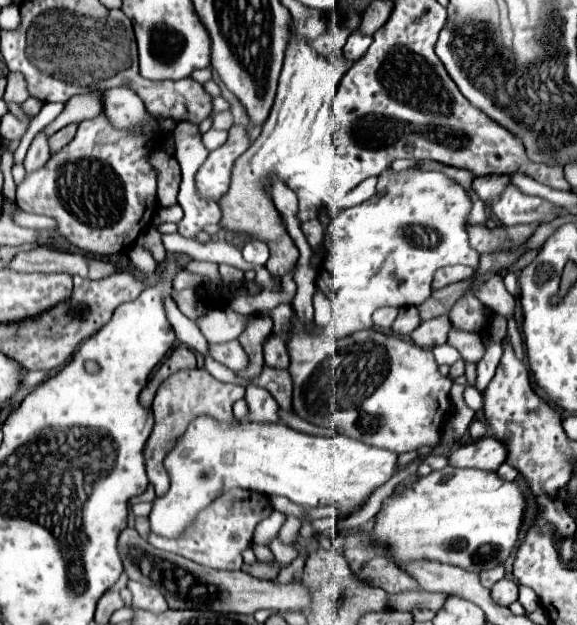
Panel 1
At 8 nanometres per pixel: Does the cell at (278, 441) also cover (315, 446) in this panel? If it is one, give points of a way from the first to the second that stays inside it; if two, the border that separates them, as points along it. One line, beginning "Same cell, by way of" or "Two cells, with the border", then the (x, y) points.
Same cell, by way of (312, 449)

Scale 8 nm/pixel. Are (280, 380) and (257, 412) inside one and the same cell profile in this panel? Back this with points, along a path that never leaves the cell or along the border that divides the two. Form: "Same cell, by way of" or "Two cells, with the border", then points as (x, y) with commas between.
Two cells, with the border (253, 384), (263, 387), (267, 392), (270, 392), (270, 395), (278, 402), (279, 408)

